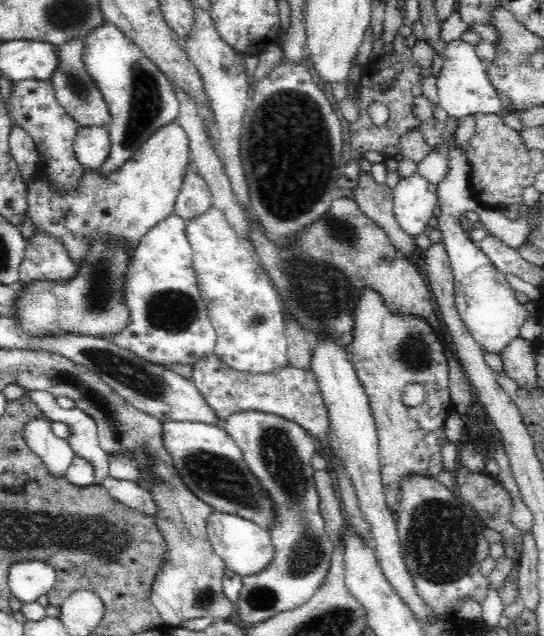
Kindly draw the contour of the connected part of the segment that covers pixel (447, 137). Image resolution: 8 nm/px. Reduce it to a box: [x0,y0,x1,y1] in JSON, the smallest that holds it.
[416,116,460,185]

